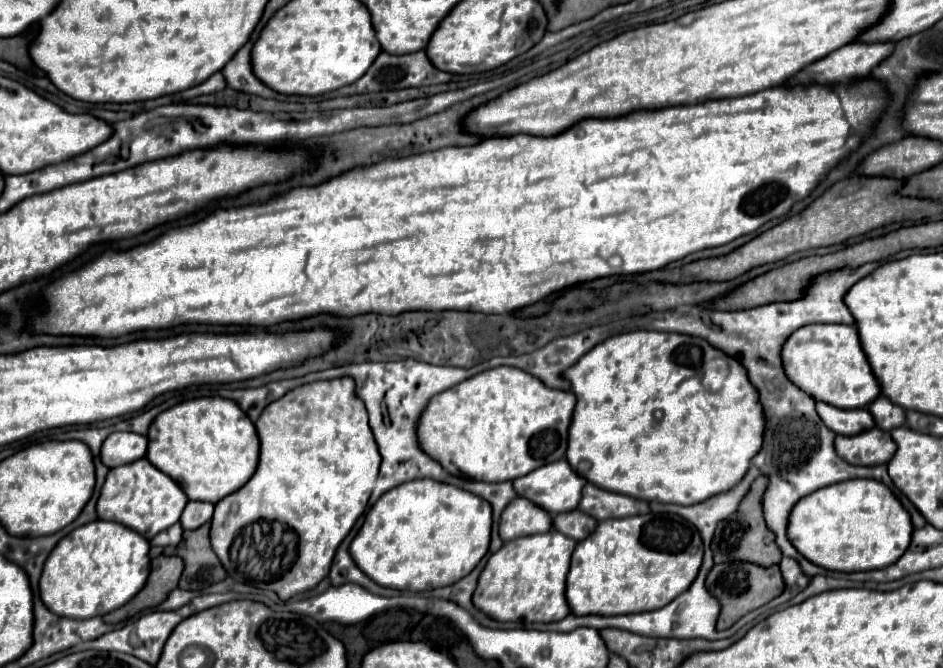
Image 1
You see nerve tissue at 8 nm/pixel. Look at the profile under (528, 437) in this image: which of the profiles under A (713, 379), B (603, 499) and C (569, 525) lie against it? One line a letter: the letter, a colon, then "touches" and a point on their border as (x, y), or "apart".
A: touches (571, 420)
B: apart
C: apart

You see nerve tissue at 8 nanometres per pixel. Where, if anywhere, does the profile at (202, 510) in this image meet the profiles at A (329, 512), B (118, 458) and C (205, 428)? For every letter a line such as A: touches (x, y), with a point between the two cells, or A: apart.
A: touches (212, 513)
B: apart
C: touches (202, 501)

